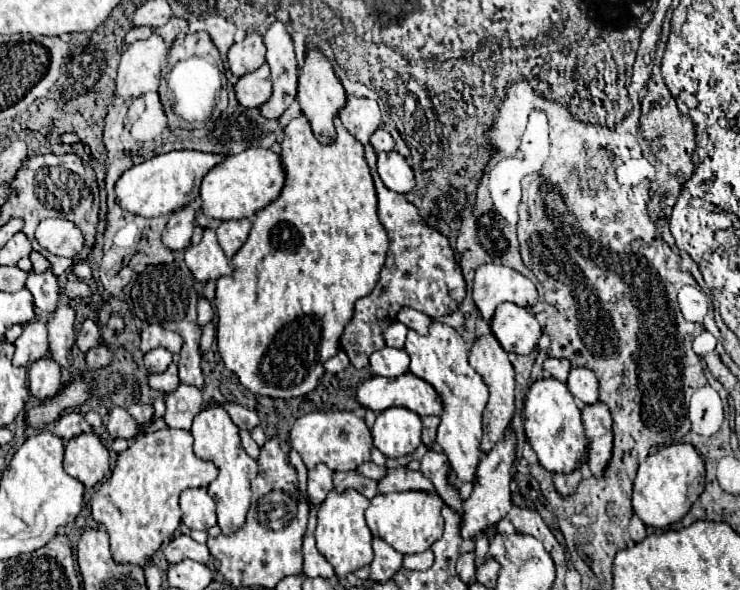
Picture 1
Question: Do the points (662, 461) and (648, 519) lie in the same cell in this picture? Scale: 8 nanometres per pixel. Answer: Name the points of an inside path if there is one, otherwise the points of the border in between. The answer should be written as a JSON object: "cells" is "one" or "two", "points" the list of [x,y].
{"cells":"one","points":[[650,490]]}

